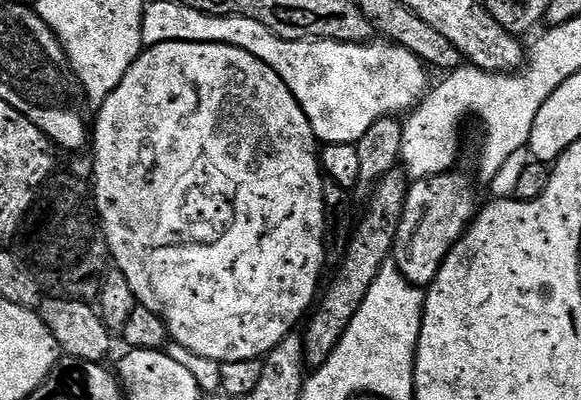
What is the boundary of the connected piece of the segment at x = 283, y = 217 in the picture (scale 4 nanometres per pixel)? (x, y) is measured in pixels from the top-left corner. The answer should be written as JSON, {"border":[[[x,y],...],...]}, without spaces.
{"border":[[[171,42],[170,44],[158,44],[157,46],[150,46],[141,50],[132,67],[126,72],[126,76],[122,76],[122,84],[118,84],[118,88],[114,88],[114,92],[110,92],[110,96],[106,96],[106,100],[99,103],[97,110],[100,111],[97,112],[96,118],[94,114],[94,125],[90,130],[90,151],[92,150],[90,174],[93,179],[96,177],[96,186],[94,182],[94,209],[104,228],[111,261],[114,263],[115,269],[120,270],[122,276],[126,276],[126,281],[130,284],[130,288],[134,288],[134,296],[137,303],[150,308],[150,312],[154,312],[159,316],[164,322],[164,326],[168,329],[168,337],[173,343],[177,342],[182,349],[189,350],[190,353],[197,354],[198,357],[205,358],[208,362],[223,364],[236,360],[254,360],[255,358],[263,360],[267,358],[270,351],[278,348],[278,344],[282,344],[282,340],[295,331],[292,329],[296,325],[298,325],[297,327],[301,325],[300,317],[304,313],[307,315],[313,309],[314,303],[318,298],[316,289],[320,286],[320,273],[326,270],[324,261],[324,239],[326,237],[326,227],[324,225],[324,183],[326,178],[322,173],[321,155],[318,153],[316,133],[314,128],[310,128],[310,120],[306,116],[306,112],[302,112],[294,92],[290,92],[290,88],[286,88],[282,76],[278,76],[278,72],[274,72],[274,68],[262,64],[262,60],[258,60],[258,56],[250,56],[250,52],[246,52],[242,48],[234,48],[233,46],[218,44],[217,42],[214,44],[206,44],[205,42]]]}

